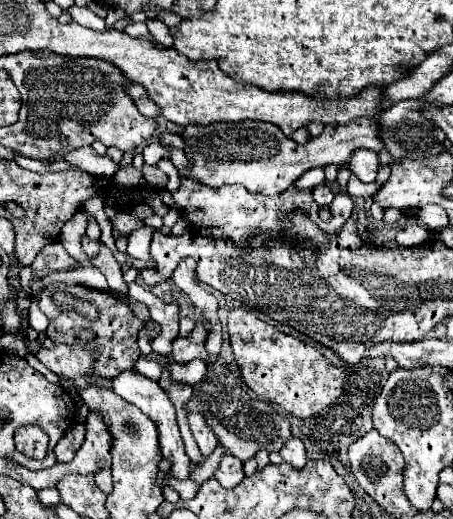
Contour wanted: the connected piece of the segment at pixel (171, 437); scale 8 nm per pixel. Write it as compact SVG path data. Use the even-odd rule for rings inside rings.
M126 370L126 372L118 374L116 378L112 378L112 388L114 388L114 392L118 396L122 396L126 402L138 406L144 414L148 414L156 422L158 432L160 432L160 448L162 448L162 454L172 464L170 466L170 476L176 478L176 480L186 480L190 476L190 458L184 452L182 436L180 436L178 424L176 424L174 404L168 398L168 394L162 390L162 386L156 380L150 380L150 378L142 376L142 374L138 374L136 370Z

